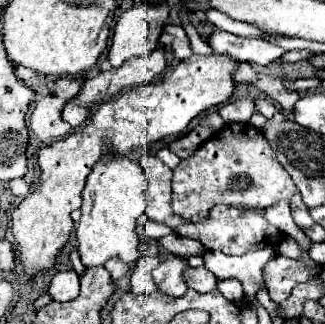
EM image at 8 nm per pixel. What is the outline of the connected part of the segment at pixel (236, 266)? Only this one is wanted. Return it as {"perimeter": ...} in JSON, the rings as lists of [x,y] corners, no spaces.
{"perimeter":[[[272,245],[252,249],[240,257],[224,255],[220,251],[206,251],[204,267],[210,269],[218,279],[238,279],[244,287],[244,301],[252,303],[256,293],[264,287],[262,269],[274,255],[276,249]]]}

